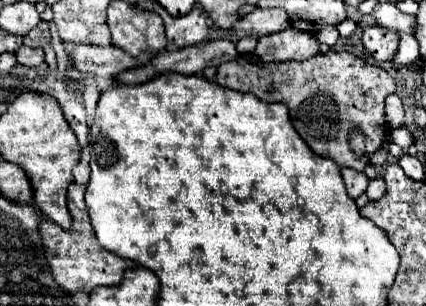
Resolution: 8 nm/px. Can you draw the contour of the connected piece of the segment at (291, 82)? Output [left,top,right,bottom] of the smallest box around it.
[217,52,395,172]

